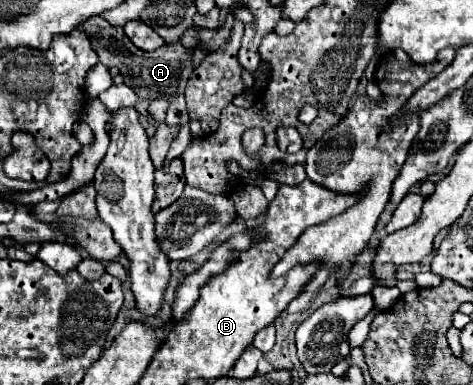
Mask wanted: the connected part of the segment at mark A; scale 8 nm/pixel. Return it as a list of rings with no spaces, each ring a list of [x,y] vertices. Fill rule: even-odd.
[[[93,16],[87,18],[85,22],[81,22],[77,26],[77,30],[81,30],[93,50],[99,56],[99,62],[105,64],[107,68],[119,68],[119,74],[123,76],[123,82],[141,98],[141,100],[167,100],[169,102],[169,110],[167,110],[167,122],[171,124],[187,124],[189,122],[189,114],[185,110],[185,86],[195,70],[193,66],[193,56],[195,50],[185,48],[181,42],[179,44],[165,44],[155,52],[145,52],[137,46],[133,46],[133,42],[125,36],[123,28],[119,26],[111,26],[109,22],[105,22],[105,18],[101,16]]]

